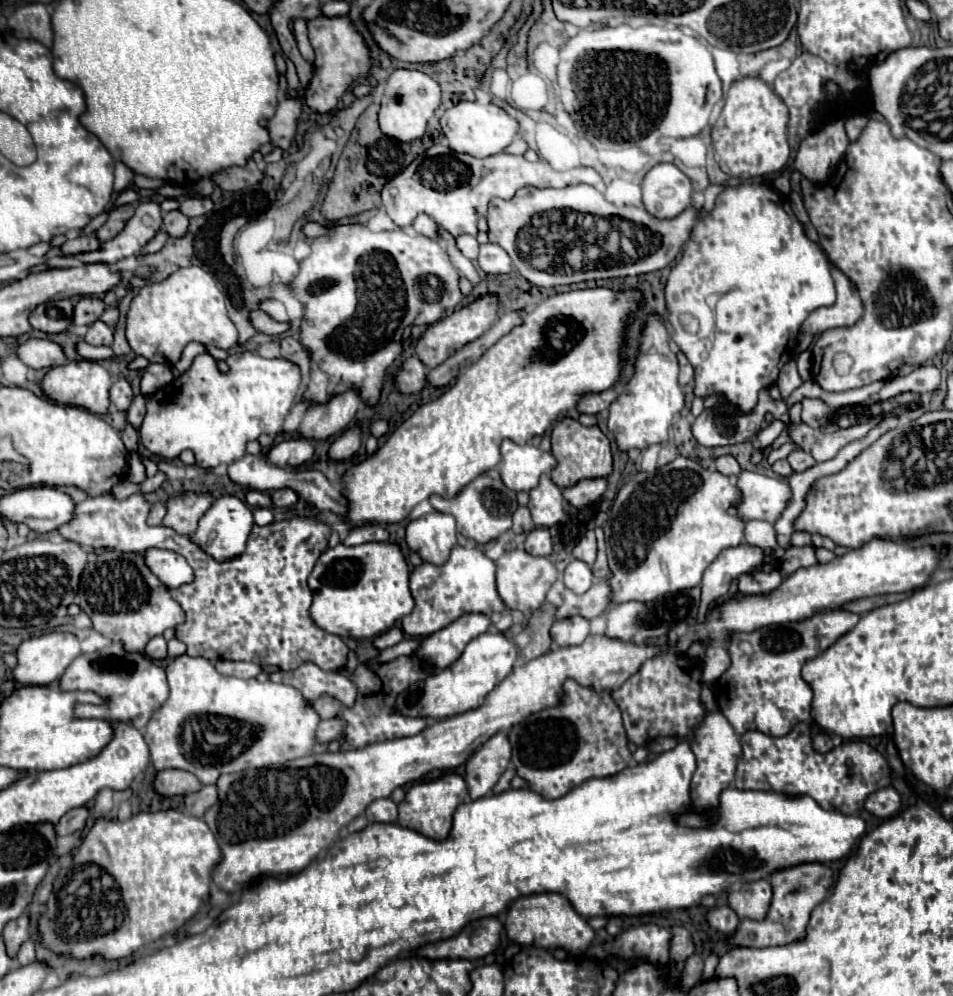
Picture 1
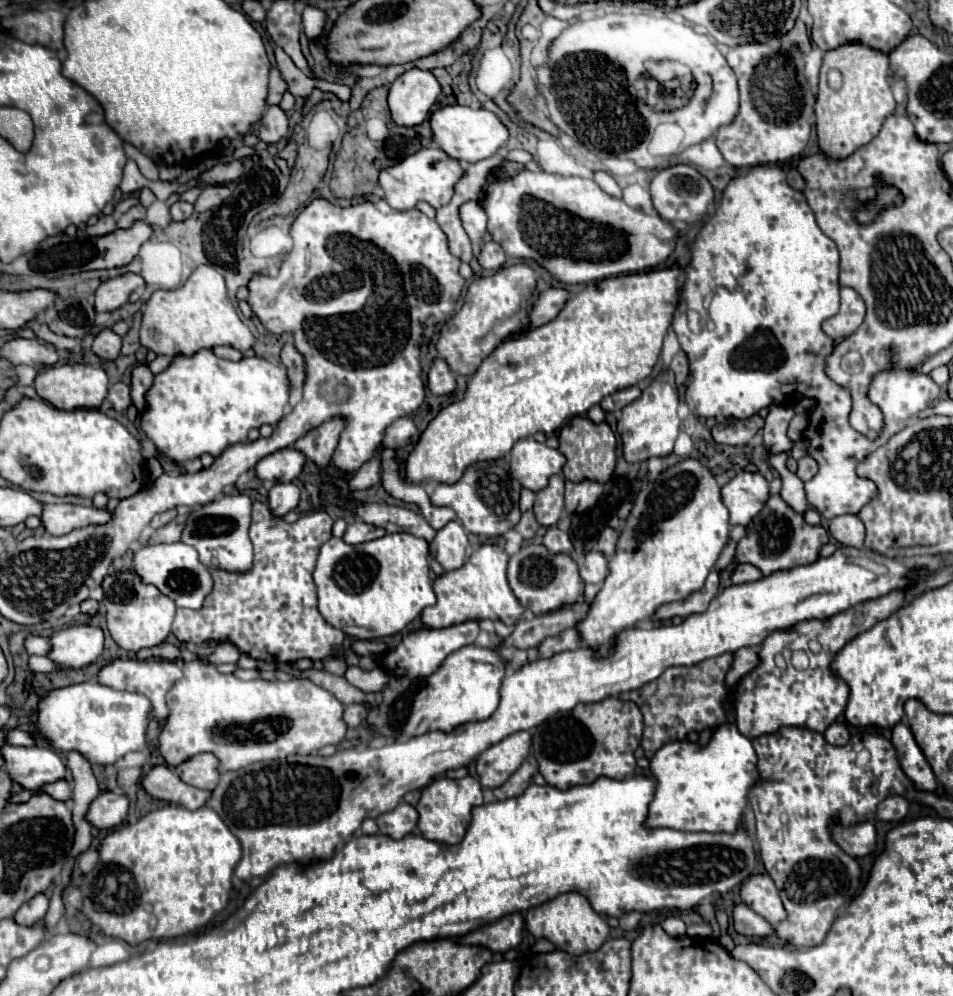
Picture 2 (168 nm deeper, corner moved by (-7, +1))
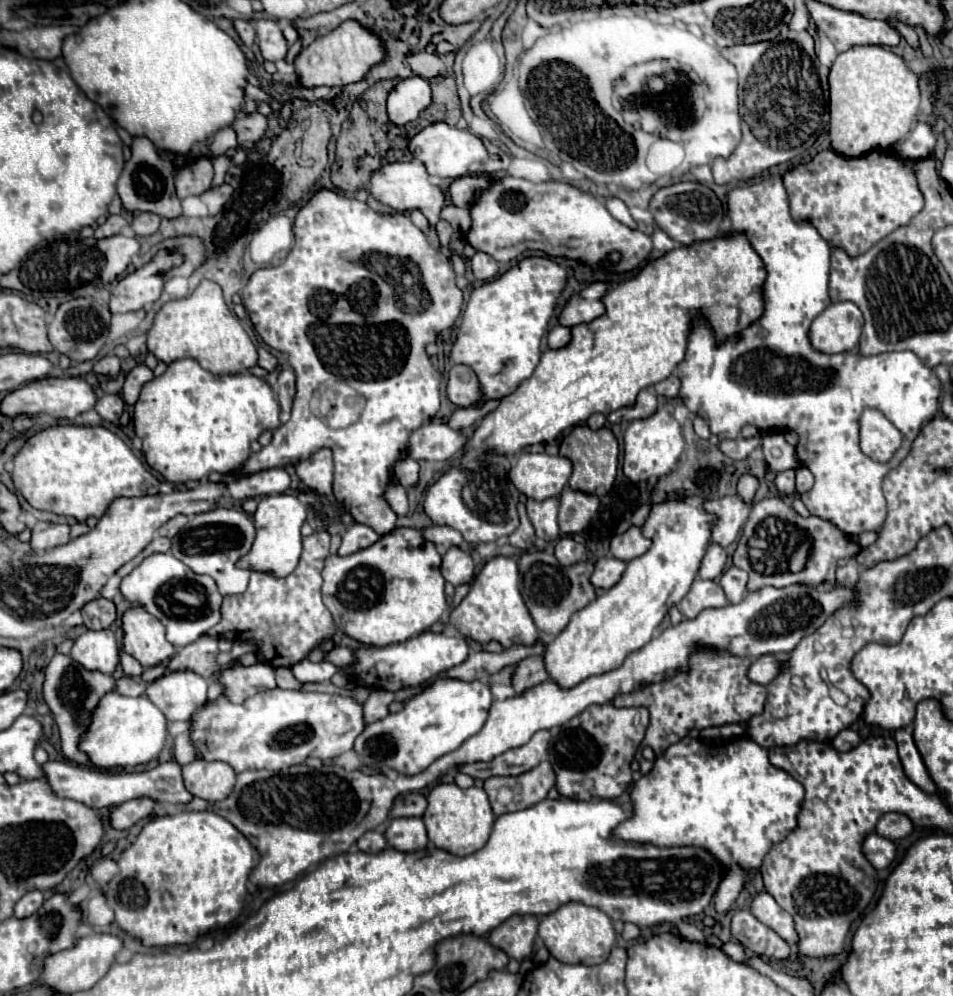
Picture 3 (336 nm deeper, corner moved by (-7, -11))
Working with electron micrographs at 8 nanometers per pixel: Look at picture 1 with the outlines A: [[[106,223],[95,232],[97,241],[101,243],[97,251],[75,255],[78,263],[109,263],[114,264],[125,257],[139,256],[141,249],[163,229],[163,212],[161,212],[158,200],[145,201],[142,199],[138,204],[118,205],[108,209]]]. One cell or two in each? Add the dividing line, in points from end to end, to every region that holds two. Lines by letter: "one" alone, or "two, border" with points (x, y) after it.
A: two, border (136, 204), (124, 226), (112, 238), (101, 243)

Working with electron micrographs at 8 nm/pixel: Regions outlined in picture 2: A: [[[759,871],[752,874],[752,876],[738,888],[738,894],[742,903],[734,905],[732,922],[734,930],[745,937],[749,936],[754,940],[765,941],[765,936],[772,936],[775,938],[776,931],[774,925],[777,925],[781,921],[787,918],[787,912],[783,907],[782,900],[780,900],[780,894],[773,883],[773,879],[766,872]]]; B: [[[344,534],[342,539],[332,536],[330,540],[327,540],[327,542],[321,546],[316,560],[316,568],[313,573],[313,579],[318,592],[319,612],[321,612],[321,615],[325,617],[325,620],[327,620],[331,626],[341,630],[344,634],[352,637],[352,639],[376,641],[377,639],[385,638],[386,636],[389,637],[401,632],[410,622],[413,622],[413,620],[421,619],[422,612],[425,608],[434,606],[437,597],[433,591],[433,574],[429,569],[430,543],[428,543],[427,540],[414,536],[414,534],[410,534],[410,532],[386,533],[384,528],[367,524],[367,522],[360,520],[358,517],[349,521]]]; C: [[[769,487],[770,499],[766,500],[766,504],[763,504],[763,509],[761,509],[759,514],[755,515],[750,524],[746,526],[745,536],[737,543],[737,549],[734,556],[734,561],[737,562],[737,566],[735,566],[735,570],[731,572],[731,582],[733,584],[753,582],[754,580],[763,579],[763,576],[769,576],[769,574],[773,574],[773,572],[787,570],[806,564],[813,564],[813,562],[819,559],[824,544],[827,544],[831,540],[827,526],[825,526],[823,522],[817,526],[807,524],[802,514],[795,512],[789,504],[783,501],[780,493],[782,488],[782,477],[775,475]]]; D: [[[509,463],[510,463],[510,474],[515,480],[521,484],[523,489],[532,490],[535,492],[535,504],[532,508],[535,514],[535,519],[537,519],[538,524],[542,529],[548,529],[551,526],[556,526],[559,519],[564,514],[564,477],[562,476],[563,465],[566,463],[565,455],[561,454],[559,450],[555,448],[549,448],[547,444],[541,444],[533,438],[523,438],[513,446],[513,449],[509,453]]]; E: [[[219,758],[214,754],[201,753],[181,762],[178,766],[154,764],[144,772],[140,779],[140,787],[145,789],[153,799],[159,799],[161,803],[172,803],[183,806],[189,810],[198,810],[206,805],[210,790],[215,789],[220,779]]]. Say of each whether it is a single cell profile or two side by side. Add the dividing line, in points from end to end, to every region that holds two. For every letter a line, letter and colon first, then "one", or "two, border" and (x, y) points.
A: two, border (742, 903), (746, 903), (773, 925)
B: two, border (385, 533), (374, 539), (355, 544), (347, 543), (342, 538)
C: two, border (737, 563), (751, 562), (763, 575)
D: two, border (560, 474), (555, 473), (548, 480), (547, 484), (535, 493)
E: two, border (174, 767), (174, 771), (184, 781), (209, 791)

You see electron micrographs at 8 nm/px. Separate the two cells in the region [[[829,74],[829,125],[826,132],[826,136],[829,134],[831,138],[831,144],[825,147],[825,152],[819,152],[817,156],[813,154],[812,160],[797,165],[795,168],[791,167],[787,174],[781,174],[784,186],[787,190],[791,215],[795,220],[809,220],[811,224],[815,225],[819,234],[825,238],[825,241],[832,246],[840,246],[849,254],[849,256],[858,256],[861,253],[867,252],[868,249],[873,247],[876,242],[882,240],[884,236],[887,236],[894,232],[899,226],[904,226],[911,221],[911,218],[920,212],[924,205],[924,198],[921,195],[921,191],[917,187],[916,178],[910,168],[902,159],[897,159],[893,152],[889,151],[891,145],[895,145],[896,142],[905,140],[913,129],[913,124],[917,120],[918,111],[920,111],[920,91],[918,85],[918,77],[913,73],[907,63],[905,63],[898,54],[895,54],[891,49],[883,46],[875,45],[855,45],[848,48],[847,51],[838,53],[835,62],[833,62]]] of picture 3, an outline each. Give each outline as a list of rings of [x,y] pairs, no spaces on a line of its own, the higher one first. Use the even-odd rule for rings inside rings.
[[[855,45],[847,51],[838,53],[829,74],[829,134],[831,144],[828,148],[847,158],[859,158],[873,151],[889,152],[891,145],[905,140],[913,129],[920,111],[920,91],[918,77],[907,63],[891,49],[875,45]]]
[[[825,147],[825,152],[813,154],[812,160],[791,167],[787,174],[781,174],[787,190],[791,215],[795,220],[809,220],[819,234],[832,246],[840,246],[849,256],[858,256],[867,252],[876,242],[904,226],[920,212],[924,198],[917,187],[916,178],[902,159],[897,159],[893,152],[873,151],[859,158],[840,156]]]

